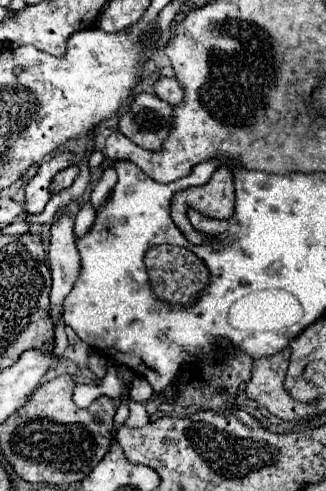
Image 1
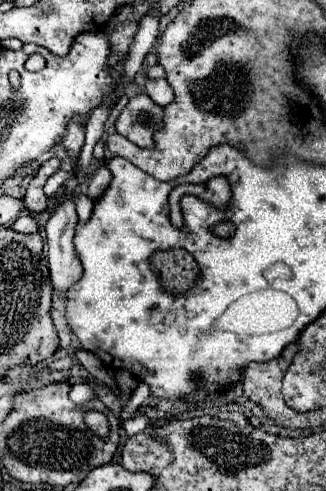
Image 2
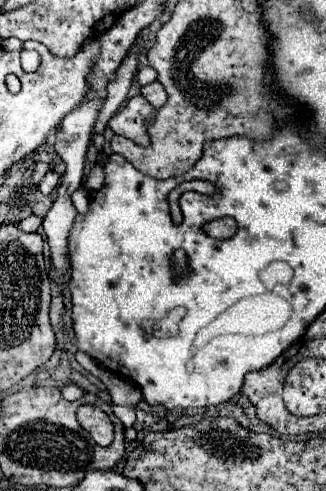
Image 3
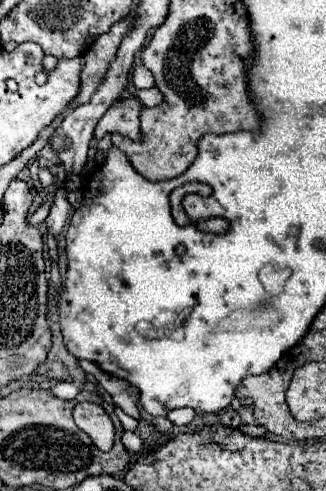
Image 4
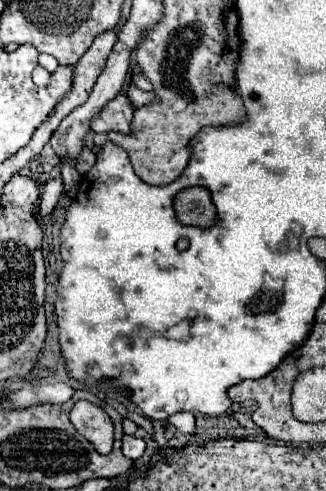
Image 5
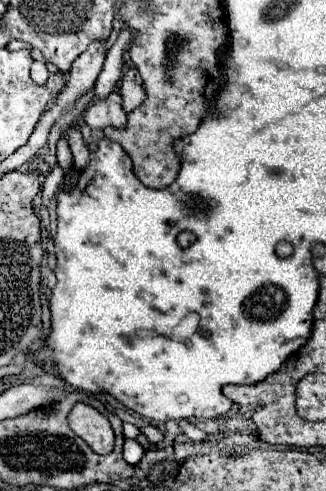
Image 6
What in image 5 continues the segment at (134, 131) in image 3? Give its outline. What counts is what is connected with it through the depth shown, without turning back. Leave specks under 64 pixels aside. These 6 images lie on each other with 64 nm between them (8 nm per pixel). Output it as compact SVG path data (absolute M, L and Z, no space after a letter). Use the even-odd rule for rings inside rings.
M118 94L116 98L112 98L112 100L96 114L96 118L90 122L90 128L92 128L94 132L116 130L116 132L130 134L132 112L134 112L134 108L130 106L128 98L126 98L124 94Z

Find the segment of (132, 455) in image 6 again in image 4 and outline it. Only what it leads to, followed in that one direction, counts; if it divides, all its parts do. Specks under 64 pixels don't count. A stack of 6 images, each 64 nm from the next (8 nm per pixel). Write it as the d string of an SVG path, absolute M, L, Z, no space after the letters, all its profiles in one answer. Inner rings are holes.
M124 432L122 444L124 444L124 448L126 448L130 454L138 454L138 452L142 452L142 448L144 448L144 442L142 442L142 438L140 438L136 432Z

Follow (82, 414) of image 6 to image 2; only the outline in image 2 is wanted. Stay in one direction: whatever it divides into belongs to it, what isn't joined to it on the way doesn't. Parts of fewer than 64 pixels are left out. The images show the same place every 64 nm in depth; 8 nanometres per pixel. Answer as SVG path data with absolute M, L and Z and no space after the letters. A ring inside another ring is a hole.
M90 410L84 414L84 422L88 424L88 428L92 432L96 432L96 436L100 436L102 440L108 436L110 432L110 424L108 424L108 418L102 414L102 412L96 412L96 410Z

